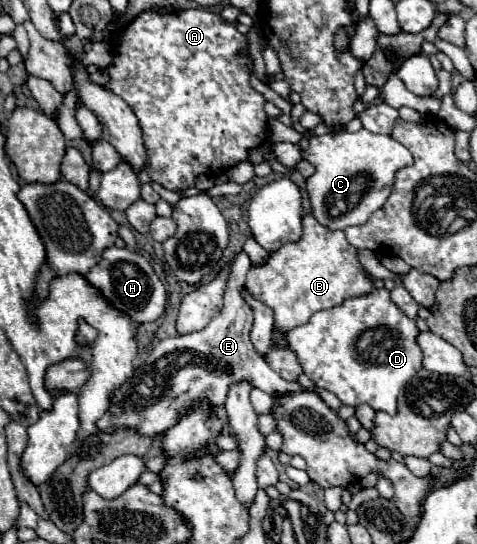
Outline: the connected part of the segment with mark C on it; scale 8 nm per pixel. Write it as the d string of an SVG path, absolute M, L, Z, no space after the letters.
M343 129L339 133L311 137L303 157L315 165L315 173L307 179L307 191L313 205L311 213L321 225L343 231L351 225L363 225L373 211L381 209L391 195L395 173L401 167L413 165L413 155L407 147L397 143L391 135L371 133L367 129L359 129L357 133Z

